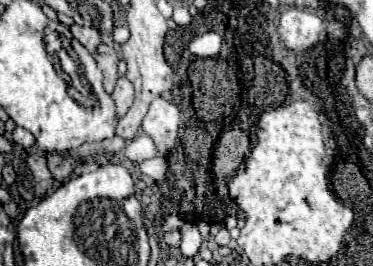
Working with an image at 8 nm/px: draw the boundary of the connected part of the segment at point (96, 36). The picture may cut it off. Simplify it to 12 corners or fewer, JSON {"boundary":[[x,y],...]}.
{"boundary":[[70,26],[72,36],[90,52],[102,42],[94,26]]}

